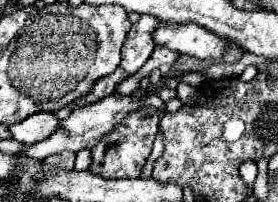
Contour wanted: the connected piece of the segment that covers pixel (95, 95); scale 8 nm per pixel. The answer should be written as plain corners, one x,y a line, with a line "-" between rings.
118,71
118,73
110,73
110,75
102,77
102,79
94,85
94,89
90,91
90,95
88,95
88,97
84,97
82,101
76,101
74,105
94,103
94,101
100,101
102,97
112,95
112,93
114,93
114,89
116,89
116,85
118,85
122,79
126,79
126,77
128,77
128,75
126,75
126,73
122,73
122,71

